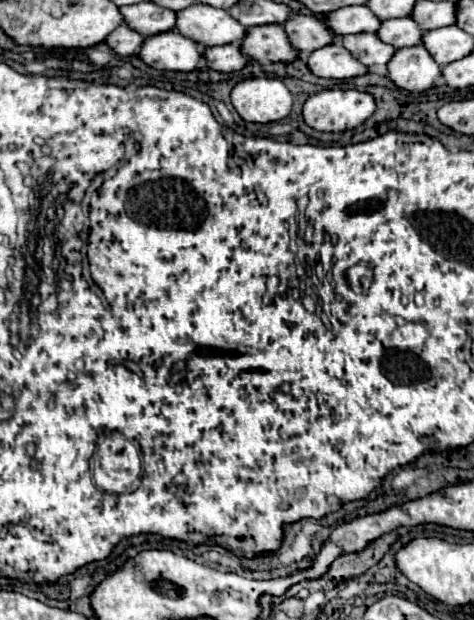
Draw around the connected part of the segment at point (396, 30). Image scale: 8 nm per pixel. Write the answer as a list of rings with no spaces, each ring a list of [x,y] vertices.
[[[394,18],[382,22],[380,30],[376,32],[382,42],[394,46],[394,48],[406,48],[406,46],[416,46],[422,42],[422,30],[414,18]]]

